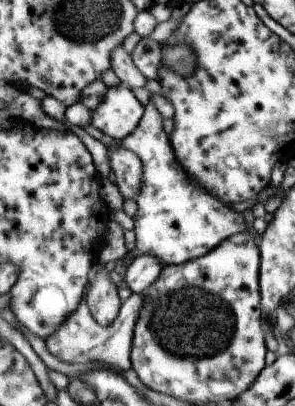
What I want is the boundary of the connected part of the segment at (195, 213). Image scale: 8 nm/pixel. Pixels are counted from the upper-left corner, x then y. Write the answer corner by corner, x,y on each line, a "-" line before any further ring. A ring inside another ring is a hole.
153,101
148,102
148,105
145,110
145,118
141,121
140,128
134,135
127,137
124,141
121,141
121,146
126,149
132,150
144,164
144,173
143,173
143,184
141,185
141,192
136,198
138,204
138,211
135,215
135,235
136,235
136,254
142,255
153,255
158,259
164,262
164,265
182,265
190,260
195,260
209,254
213,249
218,248
223,241
229,240
230,237
244,233
246,231
246,220
242,213
236,212
230,208
230,204
226,203
223,199
216,197
214,194
211,194
208,190
205,190
197,181
192,179
187,173
186,170
178,162
174,148
171,146
171,136
166,134
164,130
164,116
158,111
156,104

